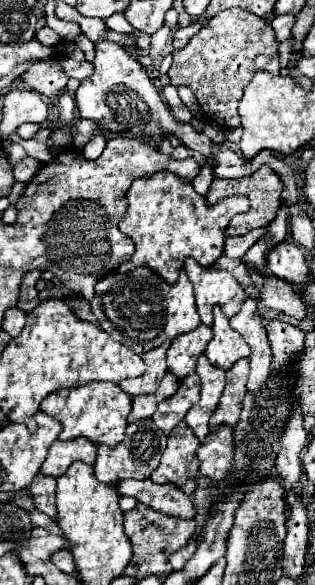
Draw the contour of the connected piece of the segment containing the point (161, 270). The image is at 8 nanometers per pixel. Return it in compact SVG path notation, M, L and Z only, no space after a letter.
M155 172L151 176L135 178L125 198L127 214L119 220L119 230L135 242L135 252L131 258L119 262L115 272L131 272L133 268L145 266L169 284L177 282L185 258L195 258L205 268L213 266L223 254L229 220L235 214L249 210L245 196L231 196L215 206L209 206L187 180L171 172Z

